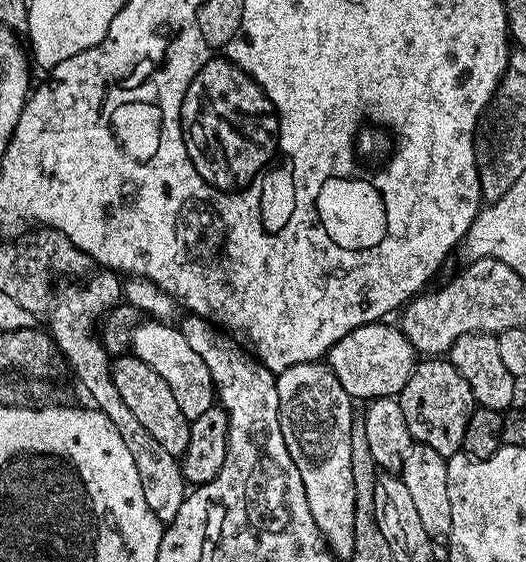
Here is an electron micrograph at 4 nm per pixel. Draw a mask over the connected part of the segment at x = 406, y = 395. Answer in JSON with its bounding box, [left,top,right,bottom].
[399,359,475,458]

